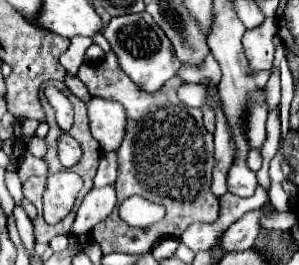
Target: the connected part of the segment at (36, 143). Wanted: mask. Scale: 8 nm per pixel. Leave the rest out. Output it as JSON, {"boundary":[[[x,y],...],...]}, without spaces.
{"boundary":[[[36,136],[32,137],[26,148],[29,153],[38,158],[44,157],[44,153],[46,153],[46,143],[44,143],[44,138]]]}

